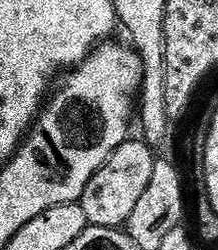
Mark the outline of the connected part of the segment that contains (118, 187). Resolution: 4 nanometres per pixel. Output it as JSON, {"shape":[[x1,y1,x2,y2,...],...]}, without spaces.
{"shape":[[126,139,123,145,119,145,119,149,113,151,113,156,96,171,91,181,87,181,79,202,83,213,87,213,90,225,110,229,124,228,131,213,135,213,135,205,139,205,139,197,147,193,147,185,151,185,151,177,159,159,158,156,153,156,154,148,148,142,138,139]]}

